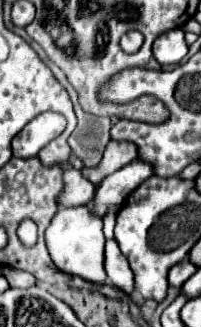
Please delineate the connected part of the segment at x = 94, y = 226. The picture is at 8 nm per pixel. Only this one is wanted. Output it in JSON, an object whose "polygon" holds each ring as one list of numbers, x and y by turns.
{"polygon":[[74,207,74,209,60,209,52,223,46,229,46,247,54,261,54,265,68,275,84,277,90,283,106,285,106,271,104,271,104,233,102,233,102,219,90,213,90,207]]}

